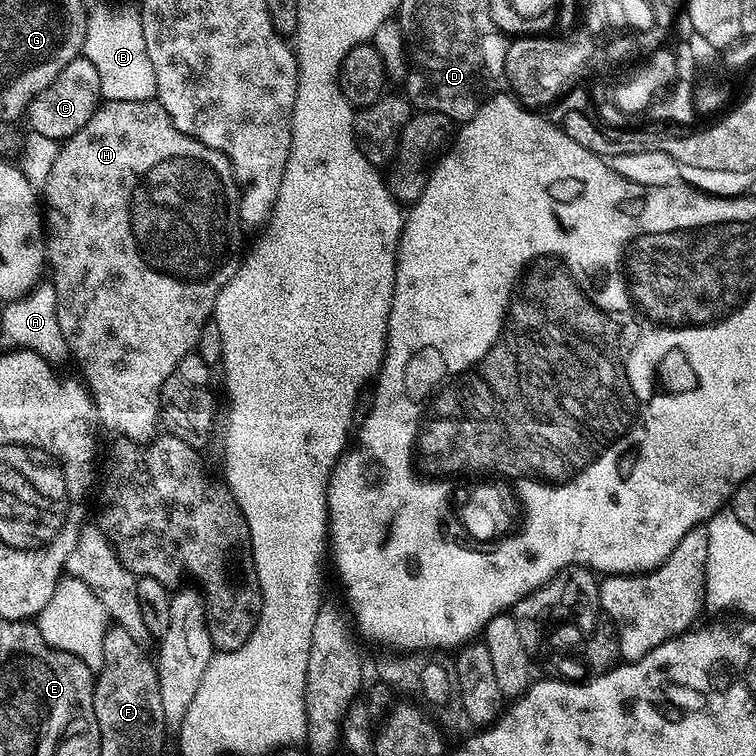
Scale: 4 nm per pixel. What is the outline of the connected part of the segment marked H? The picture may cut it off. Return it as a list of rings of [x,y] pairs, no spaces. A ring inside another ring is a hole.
[[[155,98],[138,102],[104,100],[94,110],[90,122],[86,122],[86,126],[78,130],[78,134],[60,144],[58,158],[54,158],[54,167],[50,169],[42,186],[42,204],[47,209],[46,264],[50,272],[52,268],[50,283],[56,291],[58,326],[62,326],[62,338],[66,338],[71,359],[76,359],[76,364],[80,367],[79,375],[91,395],[96,420],[104,423],[110,431],[117,432],[117,437],[133,442],[147,442],[158,432],[156,424],[158,428],[162,382],[175,376],[176,367],[182,362],[182,358],[194,351],[204,325],[213,319],[216,299],[222,286],[226,286],[226,282],[230,282],[230,278],[234,278],[240,268],[242,221],[238,207],[238,185],[232,174],[232,163],[218,150],[198,142],[193,136],[182,134],[182,130],[172,125],[172,119]]]

